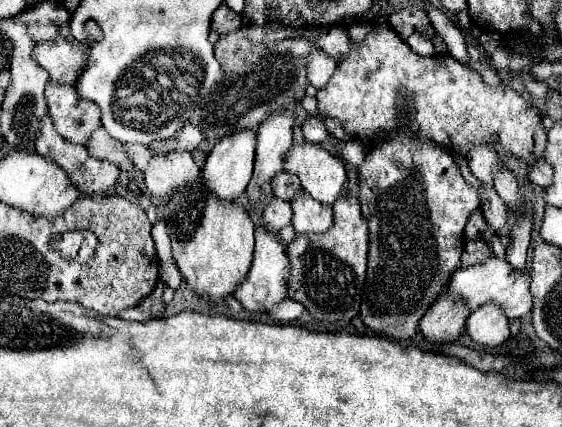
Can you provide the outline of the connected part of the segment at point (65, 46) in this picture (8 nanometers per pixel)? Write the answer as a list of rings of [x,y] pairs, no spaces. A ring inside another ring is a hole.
[[[61,26],[59,34],[43,44],[33,48],[33,60],[45,68],[53,82],[73,86],[77,72],[85,66],[85,48],[87,44],[73,38],[69,26]]]

